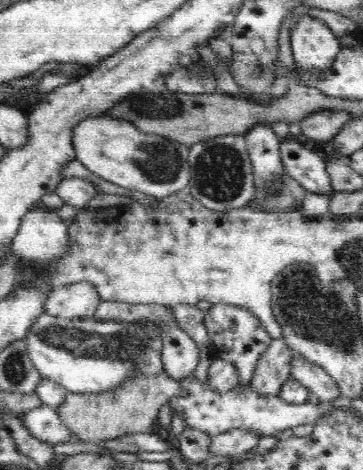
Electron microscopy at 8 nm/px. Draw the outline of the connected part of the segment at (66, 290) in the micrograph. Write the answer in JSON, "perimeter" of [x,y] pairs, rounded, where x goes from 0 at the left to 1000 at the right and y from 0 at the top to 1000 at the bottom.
{"perimeter":[[[212,602],[146,619],[121,645],[121,664],[179,679],[242,677],[278,643],[242,602]]]}

